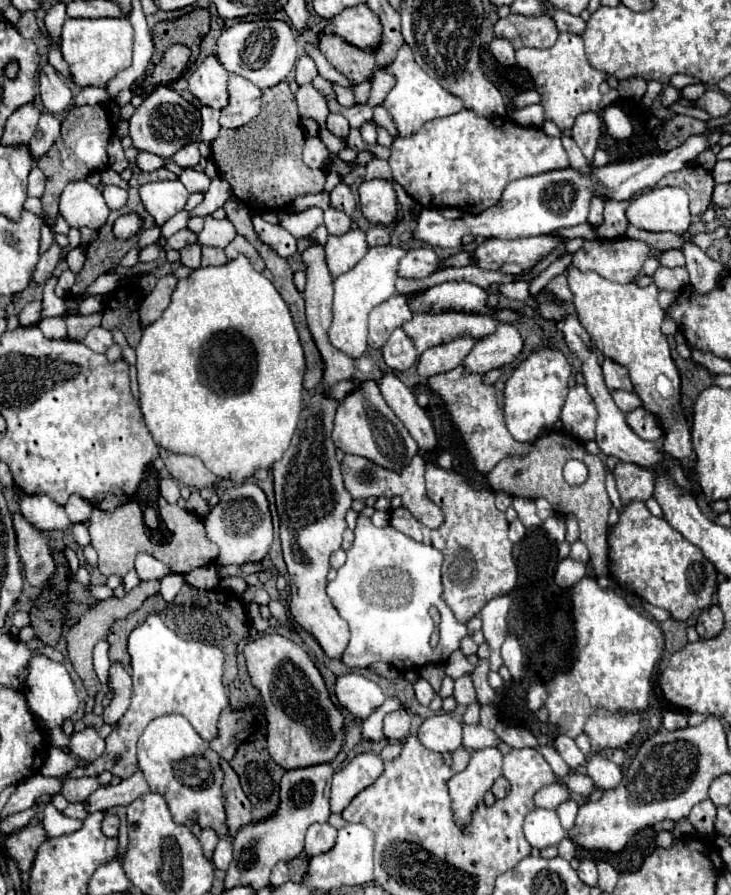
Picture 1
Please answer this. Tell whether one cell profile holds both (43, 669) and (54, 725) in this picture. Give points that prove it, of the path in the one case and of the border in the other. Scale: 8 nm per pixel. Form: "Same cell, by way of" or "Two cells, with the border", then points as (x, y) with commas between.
Same cell, by way of (50, 697)

